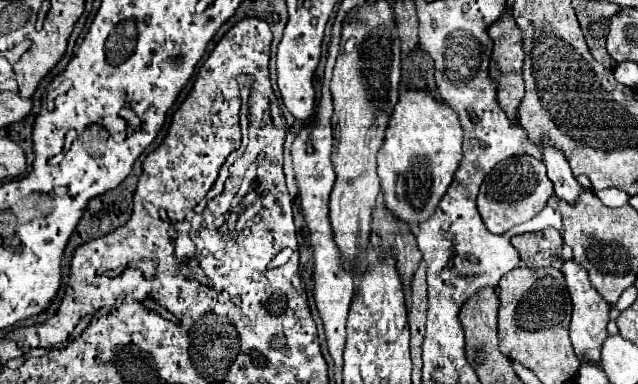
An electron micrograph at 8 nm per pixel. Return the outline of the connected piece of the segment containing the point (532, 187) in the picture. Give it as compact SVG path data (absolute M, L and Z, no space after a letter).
M518 154L498 162L498 166L494 166L494 170L484 178L478 192L478 212L490 232L504 234L512 226L534 218L546 206L552 194L552 182L546 176L544 162L528 154Z

